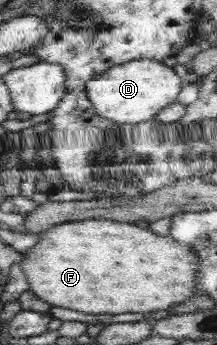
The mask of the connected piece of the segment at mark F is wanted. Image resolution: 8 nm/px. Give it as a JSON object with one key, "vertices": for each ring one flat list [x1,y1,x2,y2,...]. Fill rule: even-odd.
{"vertices":[[108,219,64,222,42,232,36,243,21,253,18,266,26,278,29,291,54,307,70,307,70,311,86,315,148,313,166,309,196,294,196,289,193,289,193,276,197,276,201,259,192,246,182,245,169,235,152,235,148,229]]}

